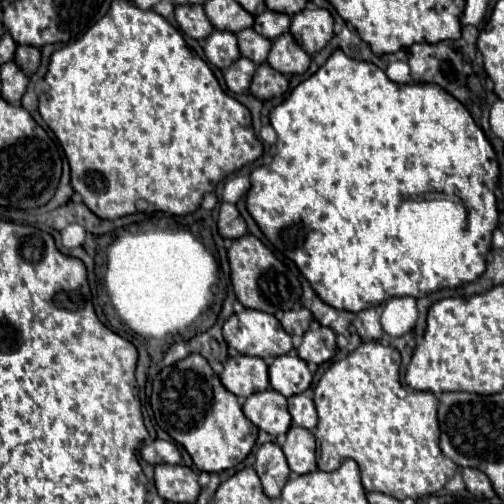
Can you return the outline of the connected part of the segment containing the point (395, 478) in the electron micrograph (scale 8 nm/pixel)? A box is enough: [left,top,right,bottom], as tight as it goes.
[314,341,458,501]

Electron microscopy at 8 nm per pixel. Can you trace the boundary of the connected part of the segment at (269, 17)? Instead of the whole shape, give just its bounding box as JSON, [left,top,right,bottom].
[254,11,290,39]

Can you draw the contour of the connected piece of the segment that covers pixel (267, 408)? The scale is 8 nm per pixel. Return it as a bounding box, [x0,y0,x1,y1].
[244,389,292,435]

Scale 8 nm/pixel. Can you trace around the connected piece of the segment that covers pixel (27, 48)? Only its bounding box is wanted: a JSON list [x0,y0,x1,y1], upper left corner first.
[14,45,40,75]

